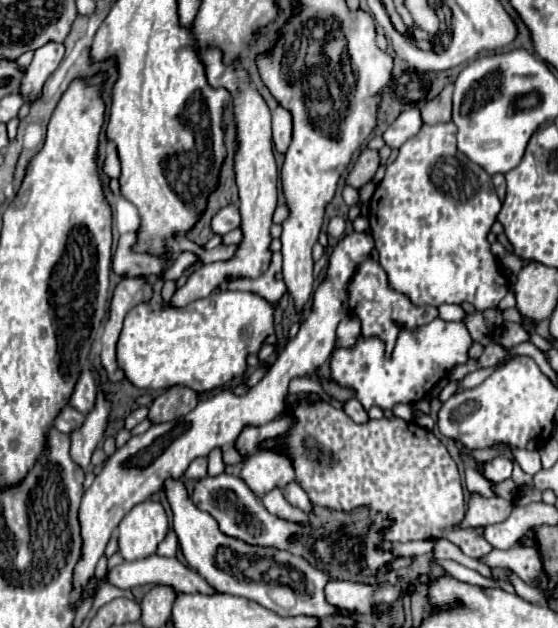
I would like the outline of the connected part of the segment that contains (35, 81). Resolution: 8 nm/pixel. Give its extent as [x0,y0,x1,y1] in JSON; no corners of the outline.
[19,43,65,105]

